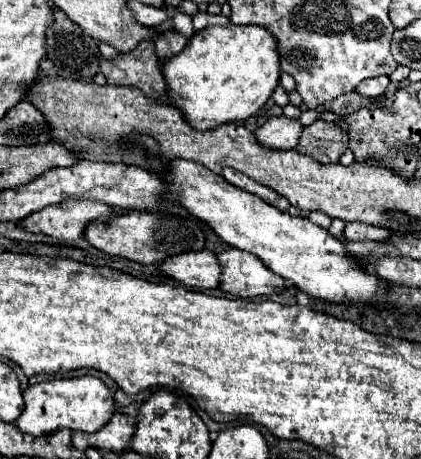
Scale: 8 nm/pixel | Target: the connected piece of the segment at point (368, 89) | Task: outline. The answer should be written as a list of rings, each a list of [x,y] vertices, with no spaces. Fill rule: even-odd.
[[[373,77],[373,79],[365,79],[365,83],[359,83],[355,91],[363,97],[375,99],[375,97],[385,93],[387,85],[389,85],[389,77]]]

